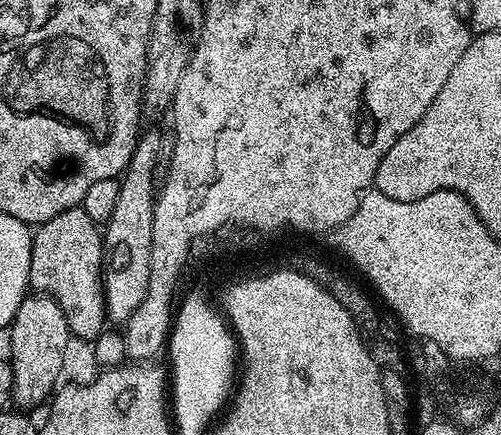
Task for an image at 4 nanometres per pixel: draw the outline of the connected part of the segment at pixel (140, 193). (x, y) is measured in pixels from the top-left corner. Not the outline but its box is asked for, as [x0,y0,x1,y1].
[102,130,164,324]

